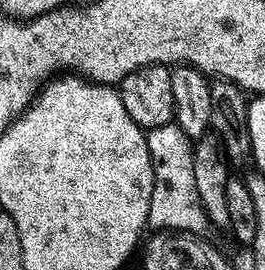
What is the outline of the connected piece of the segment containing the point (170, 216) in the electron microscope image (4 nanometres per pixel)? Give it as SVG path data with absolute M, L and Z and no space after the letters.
M175 121L147 131L147 136L154 172L154 192L150 196L148 226L156 232L203 235L204 229L209 229L210 223L198 200L198 187L194 185L194 160L192 159L194 146L191 139L188 139Z

